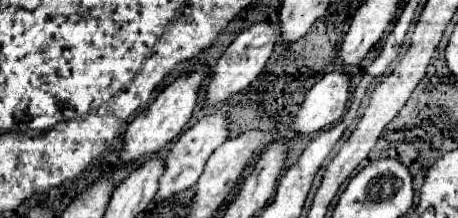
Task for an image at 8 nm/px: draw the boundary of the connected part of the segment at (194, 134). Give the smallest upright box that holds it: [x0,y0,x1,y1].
[153,106,229,202]

